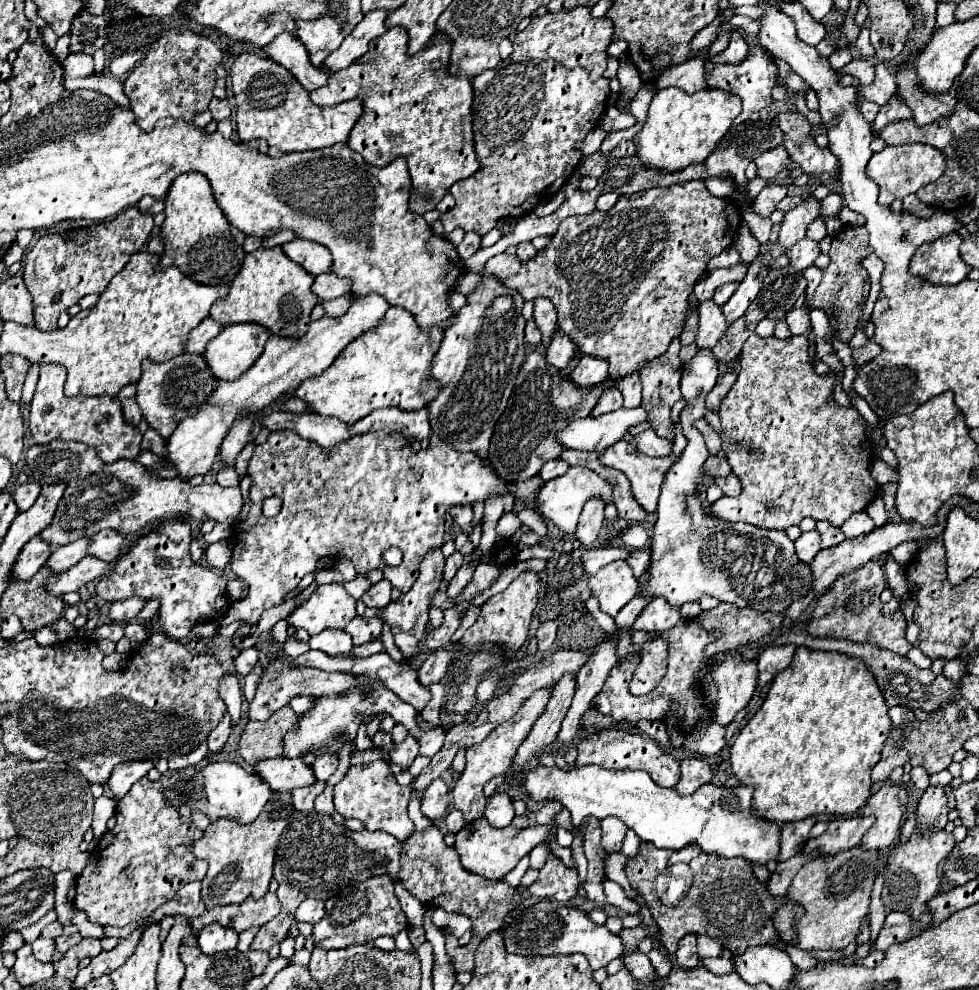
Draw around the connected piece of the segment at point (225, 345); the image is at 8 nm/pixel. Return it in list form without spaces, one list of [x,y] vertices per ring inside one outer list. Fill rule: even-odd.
[[[231,324],[223,328],[205,350],[207,364],[215,378],[235,380],[261,356],[269,332],[259,324]]]

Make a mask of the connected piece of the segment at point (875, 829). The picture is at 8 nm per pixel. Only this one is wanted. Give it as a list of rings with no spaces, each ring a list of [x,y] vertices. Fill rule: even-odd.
[[[885,784],[881,786],[861,808],[863,816],[873,814],[877,820],[875,824],[867,830],[867,834],[861,840],[863,848],[873,848],[873,850],[885,850],[895,844],[899,830],[901,830],[901,820],[903,812],[907,808],[907,792],[901,786],[895,784]]]

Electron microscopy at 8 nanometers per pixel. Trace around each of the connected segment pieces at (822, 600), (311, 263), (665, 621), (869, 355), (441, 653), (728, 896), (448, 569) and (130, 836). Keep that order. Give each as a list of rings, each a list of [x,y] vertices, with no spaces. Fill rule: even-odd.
[[[869,562],[865,568],[857,572],[847,572],[839,576],[831,588],[827,588],[815,602],[811,618],[807,622],[807,634],[811,636],[829,636],[829,638],[845,638],[853,642],[873,642],[881,644],[881,648],[905,656],[911,650],[911,644],[905,640],[907,620],[901,610],[885,616],[883,602],[879,600],[881,592],[887,588],[885,572],[879,562]]]
[[[295,238],[293,242],[283,244],[283,252],[297,262],[299,266],[303,266],[311,276],[319,276],[331,270],[333,260],[331,260],[331,252],[311,240],[303,240],[303,238]]]
[[[653,598],[641,616],[633,622],[631,630],[645,630],[645,632],[665,632],[673,628],[681,620],[679,608],[667,604],[665,598]]]
[[[869,338],[867,344],[861,348],[851,348],[851,358],[853,358],[855,368],[861,368],[861,364],[867,364],[869,360],[873,360],[879,354],[881,354],[881,348],[873,342],[873,338]]]
[[[441,648],[437,652],[431,652],[429,658],[419,668],[419,680],[423,686],[429,686],[435,680],[443,680],[449,666],[453,664],[453,656],[449,656],[447,648]]]
[[[641,842],[639,852],[635,856],[627,858],[625,874],[629,878],[629,884],[635,890],[639,890],[643,894],[643,898],[647,900],[647,908],[651,910],[651,914],[661,930],[663,946],[665,946],[669,958],[675,956],[677,942],[687,934],[713,936],[733,956],[741,956],[741,952],[745,952],[747,948],[761,946],[761,944],[767,944],[773,940],[781,942],[783,946],[797,946],[795,938],[787,944],[779,936],[779,932],[773,924],[773,914],[781,906],[787,904],[787,896],[779,896],[779,898],[771,896],[769,890],[765,888],[765,884],[761,884],[755,878],[753,868],[749,864],[745,864],[745,860],[741,860],[741,858],[727,860],[727,858],[719,858],[719,856],[707,856],[695,844],[689,844],[681,850],[669,852],[669,850],[653,848],[653,844]],[[661,860],[667,860],[667,862],[661,864]],[[677,862],[689,864],[689,868],[693,872],[693,884],[675,906],[665,906],[655,892],[655,880],[661,872],[661,866],[667,868]]]
[[[453,552],[453,554],[447,558],[447,562],[445,562],[443,578],[449,582],[449,580],[457,574],[457,570],[459,570],[461,564],[463,564],[463,554],[461,554],[461,552]]]
[[[147,776],[137,780],[125,798],[117,802],[115,818],[115,828],[99,840],[89,864],[79,874],[73,902],[87,912],[89,920],[123,928],[133,920],[151,916],[183,884],[201,881],[208,863],[193,856],[193,842],[203,832],[191,822],[181,822],[179,812],[165,802],[159,782],[151,782]]]

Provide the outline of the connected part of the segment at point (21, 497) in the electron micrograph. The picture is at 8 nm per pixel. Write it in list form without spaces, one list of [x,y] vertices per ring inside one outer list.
[[[27,482],[27,484],[15,488],[13,500],[19,506],[19,510],[29,510],[33,506],[33,502],[37,500],[39,492],[41,492],[41,486],[37,482]]]

